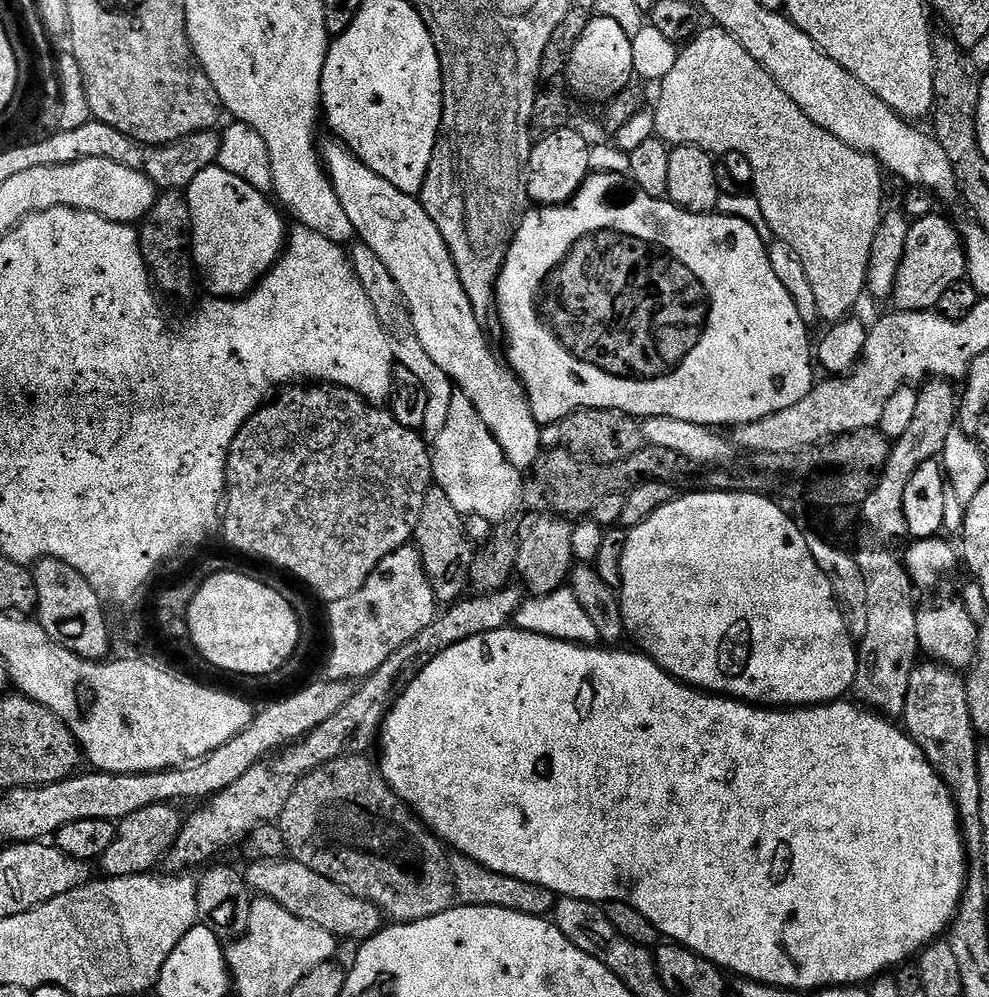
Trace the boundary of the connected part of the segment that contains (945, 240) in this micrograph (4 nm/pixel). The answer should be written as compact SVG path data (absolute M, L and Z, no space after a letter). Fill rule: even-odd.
M933 214L921 220L912 220L908 226L906 238L906 254L902 258L902 266L898 266L898 282L894 282L890 300L902 312L926 312L935 309L938 298L954 282L965 279L968 270L968 256L964 253L964 241L959 227L955 228L946 217Z

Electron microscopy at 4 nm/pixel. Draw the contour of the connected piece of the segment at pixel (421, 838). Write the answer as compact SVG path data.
M367 755L362 756L343 756L334 762L326 762L326 766L322 766L313 772L307 772L305 776L301 776L296 781L294 787L288 792L288 801L286 802L286 810L282 810L278 827L284 834L284 843L286 852L291 859L296 860L302 866L310 866L310 870L314 870L318 874L322 874L326 878L330 878L330 882L334 882L338 886L347 888L348 891L354 893L358 898L369 900L374 906L378 906L381 913L389 921L399 922L402 924L412 924L415 920L422 918L430 918L434 914L442 914L447 908L453 907L457 903L456 887L454 886L454 874L450 870L449 849L437 838L433 836L430 829L418 819L408 805L403 804L399 798L392 793L392 788L386 782L386 778L381 774L379 767L375 763L368 761Z

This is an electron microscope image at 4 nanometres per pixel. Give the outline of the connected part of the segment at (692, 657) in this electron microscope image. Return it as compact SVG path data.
M699 490L700 492L692 492L689 496L684 494L677 495L666 506L662 506L662 510L658 510L654 514L650 514L650 518L646 518L646 522L642 522L637 528L631 529L627 533L624 540L624 553L622 554L622 574L620 575L620 587L618 595L620 597L620 609L624 615L624 631L629 637L636 639L635 647L644 655L649 656L656 665L662 670L666 670L675 680L680 680L684 684L689 684L691 688L699 688L709 694L719 694L721 696L730 696L737 700L746 700L750 704L757 706L771 706L773 708L803 708L814 704L830 704L841 698L847 697L852 692L852 683L856 677L856 657L858 655L857 645L854 643L852 636L848 632L848 627L844 621L842 610L836 604L836 595L830 586L828 576L822 574L822 570L818 570L818 562L814 562L814 554L810 554L810 546L806 546L805 529L800 529L778 505L775 499L768 496L760 496L757 492L713 492L711 490Z

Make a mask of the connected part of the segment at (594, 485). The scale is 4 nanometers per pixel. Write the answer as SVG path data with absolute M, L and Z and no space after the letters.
M645 446L639 448L634 454L627 456L625 460L619 460L613 464L601 464L587 458L573 456L567 447L552 448L541 451L536 459L534 473L540 484L548 484L544 492L552 496L556 504L560 504L559 511L568 518L584 518L598 506L598 498L606 498L606 494L627 494L635 485L651 480L661 480L667 484L679 485L680 480L688 476L690 462L685 456L674 454L674 450L662 450Z

